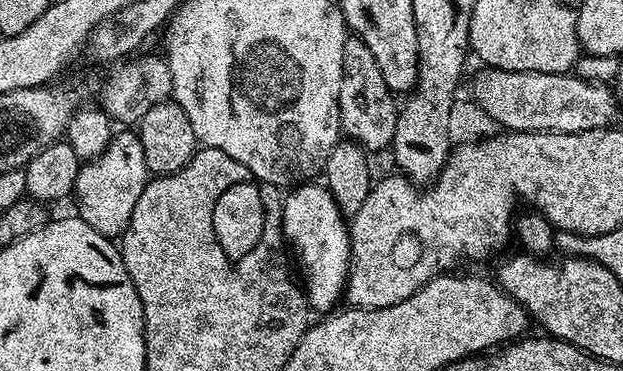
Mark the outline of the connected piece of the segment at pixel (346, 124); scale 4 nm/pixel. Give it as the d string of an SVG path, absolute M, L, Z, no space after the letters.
M348 36L341 56L341 68L343 75L339 93L339 125L342 133L368 152L386 151L397 128L399 111L396 95L385 84L381 68L377 68L377 60L373 60L373 52L365 48L360 38Z

